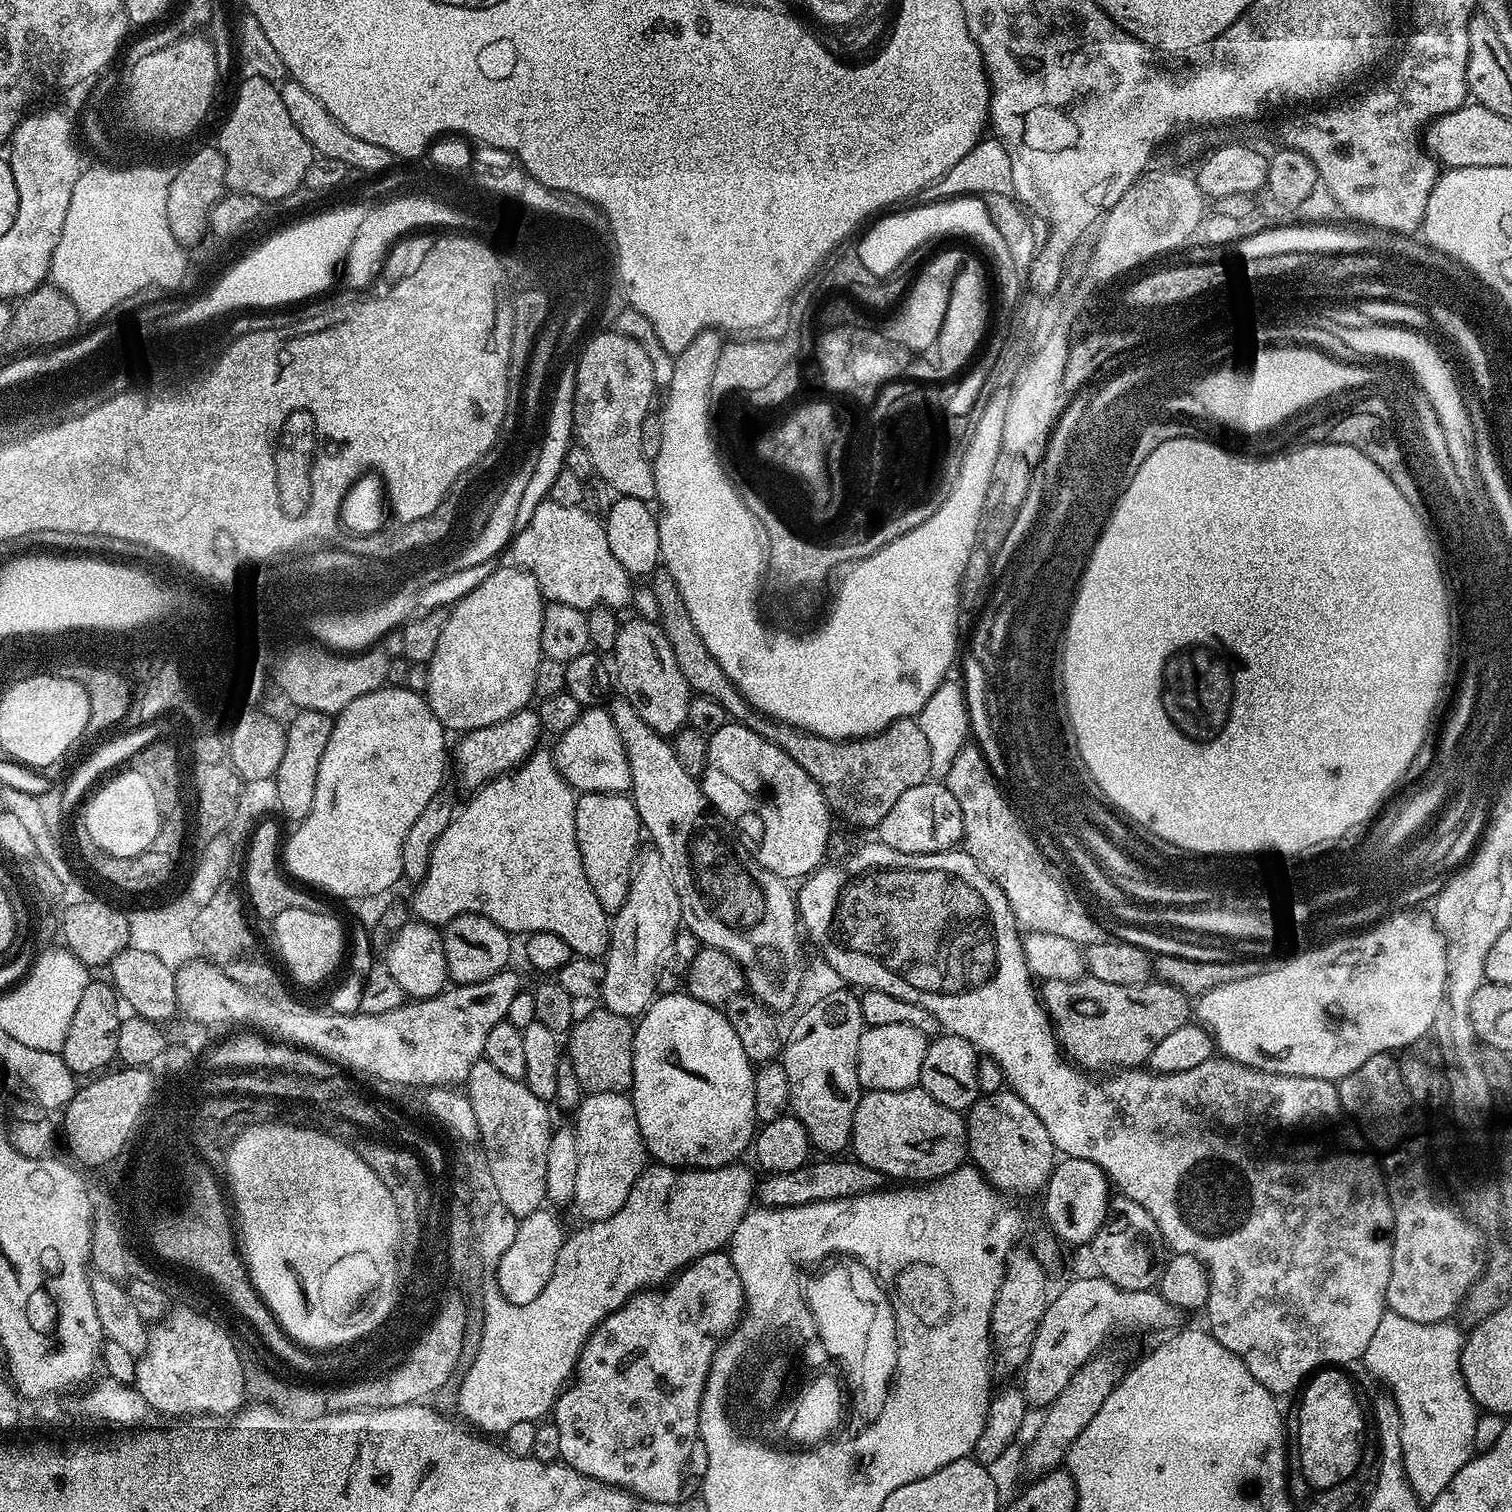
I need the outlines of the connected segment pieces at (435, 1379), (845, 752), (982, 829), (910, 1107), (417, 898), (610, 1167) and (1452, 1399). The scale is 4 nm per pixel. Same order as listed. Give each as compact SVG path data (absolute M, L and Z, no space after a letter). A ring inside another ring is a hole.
M448 1300L439 1305L438 1311L431 1317L430 1323L419 1333L420 1341L408 1352L408 1357L397 1368L386 1373L385 1376L376 1376L373 1380L360 1380L357 1384L348 1384L345 1388L331 1389L328 1392L326 1408L331 1412L358 1412L363 1408L393 1408L394 1406L406 1406L418 1404L432 1398L436 1391L443 1386L446 1378L453 1373L457 1365L458 1354L461 1353L463 1331L466 1330L467 1310L465 1301Z
M657 567L650 577L650 587L658 600L661 615L658 623L670 642L670 650L674 650L674 658L678 658L678 670L682 670L682 678L686 678L688 687L697 696L714 698L714 702L723 706L733 721L747 724L759 736L786 750L786 754L790 754L790 758L794 758L794 762L798 762L798 766L802 766L802 770L806 770L806 774L818 782L822 794L828 800L829 809L839 819L841 816L846 823L856 828L875 829L882 818L890 814L894 802L906 794L906 790L929 779L929 743L915 719L896 720L882 731L873 736L864 736L861 740L831 740L761 716L749 706L730 678L726 678L722 666L714 662L714 654L706 650L706 642L702 642L698 630L694 630L694 622L690 622L690 614L686 614L682 594L678 594L678 586L667 568Z
M966 743L954 762L950 763L946 783L950 794L958 798L958 806L962 810L963 851L999 886L1002 894L1006 894L1006 902L1021 929L1058 934L1081 946L1097 944L1106 938L1099 919L1095 918L1092 922L1079 919L1075 900L1065 881L1054 874L1032 840L1032 835L1020 817L1014 814L1011 803L975 743Z
M919 1086L906 1090L865 1091L858 1102L858 1110L854 1110L850 1148L856 1151L853 1152L855 1159L878 1170L886 1178L897 1176L900 1182L939 1180L941 1176L949 1176L953 1170L961 1167L969 1155L965 1117L930 1098L930 1094Z
M537 750L519 768L483 784L469 796L472 797L468 805L457 811L450 826L434 842L430 866L415 885L411 915L421 924L443 926L462 914L478 914L490 918L506 933L558 934L577 957L588 960L603 957L612 937L610 916L602 910L602 902L598 902L594 890L590 890L574 826L577 793L556 769L555 755Z
M594 1092L583 1097L574 1112L574 1118L578 1138L578 1175L574 1177L572 1204L584 1215L585 1221L605 1220L622 1210L634 1182L646 1167L646 1149L640 1139L634 1106L627 1095L618 1092Z
M1385 1311L1382 1322L1378 1322L1378 1330L1374 1330L1374 1338L1370 1338L1370 1346L1366 1346L1362 1357L1362 1364L1382 1383L1388 1384L1387 1391L1398 1406L1402 1418L1402 1450L1406 1478L1424 1502L1438 1498L1438 1494L1442 1494L1442 1490L1450 1486L1454 1474L1458 1474L1458 1470L1462 1470L1462 1466L1466 1466L1466 1462L1474 1455L1478 1405L1466 1386L1460 1365L1460 1351L1464 1348L1465 1339L1465 1333L1456 1332L1452 1322L1410 1322L1410 1318L1402 1318L1402 1314Z

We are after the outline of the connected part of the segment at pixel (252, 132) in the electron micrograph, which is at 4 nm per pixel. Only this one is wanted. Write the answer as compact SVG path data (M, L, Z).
M261 76L245 77L220 128L218 149L225 156L225 182L231 191L252 194L265 202L284 200L301 191L314 153L310 142L302 138L302 130L294 126L294 118L290 118L286 102L282 102L279 87Z

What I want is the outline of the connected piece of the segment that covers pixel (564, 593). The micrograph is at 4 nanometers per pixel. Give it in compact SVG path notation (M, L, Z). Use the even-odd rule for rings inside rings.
M549 498L543 500L534 510L526 528L512 537L511 552L511 563L515 567L525 568L530 573L538 582L540 593L543 594L545 601L585 610L601 606L621 610L620 608L628 608L633 599L633 577L628 575L622 562L618 562L618 558L614 558L614 553L610 551L610 542L606 542L603 523L584 511L583 507L558 505Z

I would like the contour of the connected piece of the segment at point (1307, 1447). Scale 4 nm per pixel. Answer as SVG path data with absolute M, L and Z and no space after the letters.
M1336 1366L1317 1371L1303 1385L1298 1396L1301 1406L1298 1437L1301 1442L1302 1474L1312 1490L1351 1481L1360 1464L1359 1452L1364 1444L1366 1413L1360 1409L1357 1389L1352 1389L1344 1372L1347 1371Z

